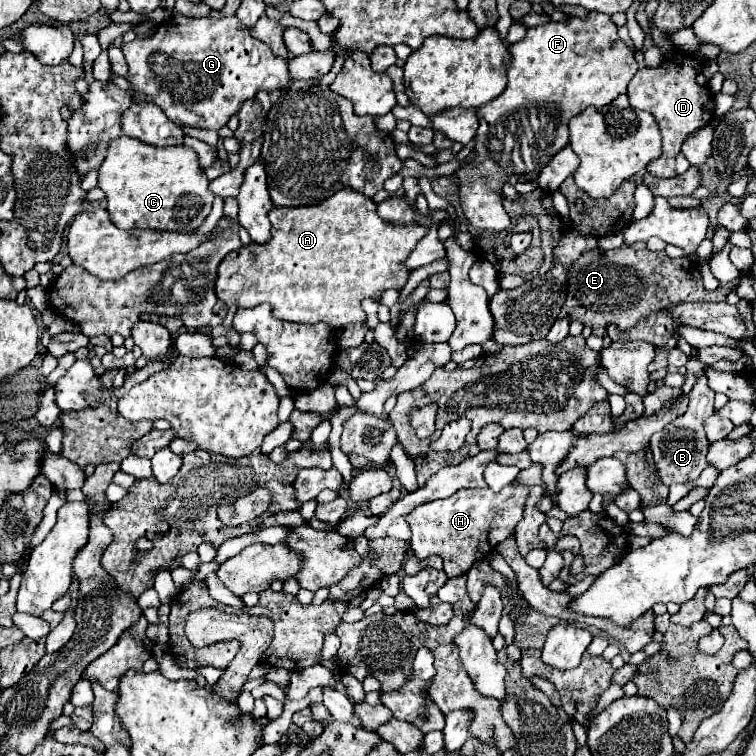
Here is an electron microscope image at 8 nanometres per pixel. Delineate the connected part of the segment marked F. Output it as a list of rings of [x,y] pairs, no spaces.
[[[591,11],[585,19],[569,15],[567,21],[559,23],[543,23],[527,29],[527,35],[509,45],[511,59],[507,61],[509,83],[507,89],[487,105],[479,109],[479,133],[475,135],[477,157],[473,163],[463,165],[457,171],[461,179],[461,207],[467,221],[477,229],[493,229],[503,231],[509,227],[509,215],[501,203],[501,187],[503,183],[519,183],[519,181],[535,181],[541,169],[551,161],[551,157],[569,143],[569,119],[583,113],[587,107],[601,109],[615,101],[621,93],[627,93],[627,85],[631,77],[637,73],[639,65],[635,61],[633,51],[619,39],[617,25],[609,15],[599,11]]]

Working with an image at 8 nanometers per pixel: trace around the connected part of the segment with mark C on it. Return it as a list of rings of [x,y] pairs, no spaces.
[[[121,137],[111,141],[107,157],[99,169],[97,185],[105,191],[107,199],[107,211],[111,213],[111,221],[119,225],[119,229],[157,229],[157,231],[195,231],[201,227],[205,217],[211,211],[213,203],[213,193],[209,191],[209,181],[203,173],[203,169],[197,163],[197,153],[185,145],[179,147],[151,147],[143,145],[141,141]]]

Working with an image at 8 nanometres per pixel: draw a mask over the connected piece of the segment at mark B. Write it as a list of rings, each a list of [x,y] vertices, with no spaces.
[[[699,407],[689,409],[685,415],[677,417],[675,421],[671,421],[669,425],[663,427],[663,431],[655,433],[651,437],[651,453],[653,453],[653,463],[657,465],[659,477],[663,481],[663,485],[671,487],[675,483],[687,483],[699,477],[699,473],[707,467],[707,449],[709,449],[709,441],[705,437],[703,431],[703,413]]]

